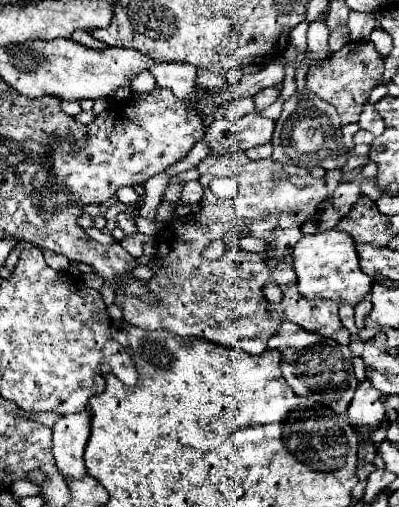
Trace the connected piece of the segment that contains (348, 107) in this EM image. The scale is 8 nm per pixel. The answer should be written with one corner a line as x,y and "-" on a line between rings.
353,42
343,50
335,52
321,68
309,68
305,88
315,92
319,98
331,102
341,116
341,124
349,124
359,120
359,114
371,90
381,82
383,82
383,60
379,58
377,50
373,46
365,46
357,54
357,42

